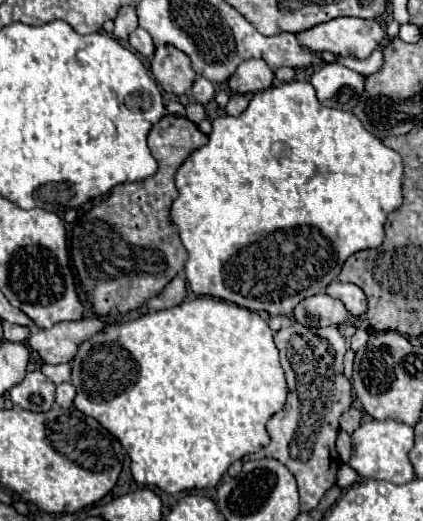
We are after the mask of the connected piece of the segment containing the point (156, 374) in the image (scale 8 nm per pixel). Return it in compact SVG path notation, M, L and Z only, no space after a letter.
M211 296L186 298L183 304L167 310L157 310L145 316L139 316L135 320L127 322L113 322L107 324L101 332L97 332L93 338L85 340L77 354L75 360L71 362L71 384L77 388L77 396L73 400L75 408L81 410L83 414L89 414L91 418L97 418L101 426L105 426L127 450L131 458L131 472L135 482L143 486L157 486L163 492L175 494L183 490L205 490L205 488L215 488L225 474L225 470L245 454L255 454L263 450L269 444L269 434L265 430L265 422L269 416L279 412L285 404L287 396L287 384L283 376L283 368L279 364L279 350L273 342L271 328L267 322L257 314L247 308L241 308L233 302L225 302L219 298Z

